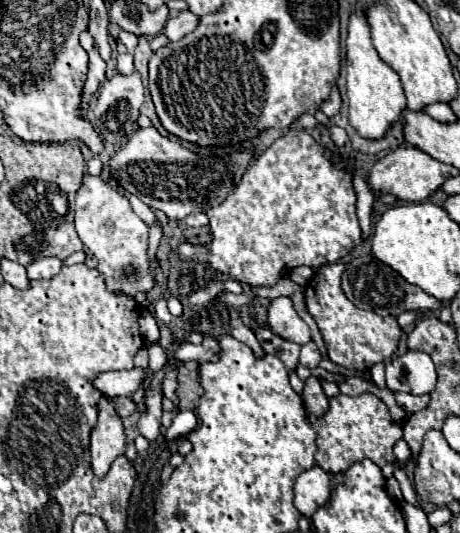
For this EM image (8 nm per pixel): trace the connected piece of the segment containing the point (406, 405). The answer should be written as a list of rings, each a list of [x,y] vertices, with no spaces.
[[[397,392],[395,394],[395,400],[397,404],[407,412],[407,414],[413,414],[413,412],[419,412],[423,410],[427,404],[429,404],[429,396],[413,396],[413,394],[407,394],[407,392]]]

